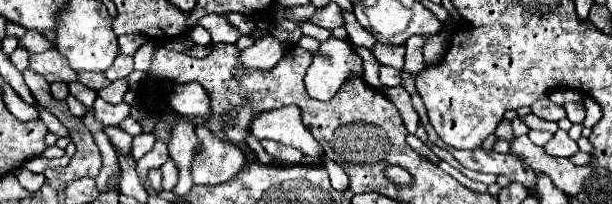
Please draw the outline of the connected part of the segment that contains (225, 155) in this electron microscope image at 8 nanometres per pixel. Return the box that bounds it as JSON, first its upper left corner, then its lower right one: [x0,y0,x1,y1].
[191,127,245,185]

